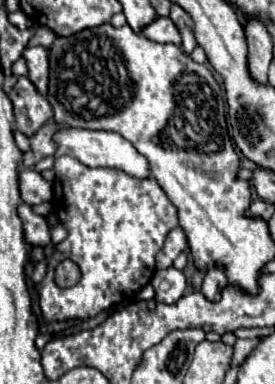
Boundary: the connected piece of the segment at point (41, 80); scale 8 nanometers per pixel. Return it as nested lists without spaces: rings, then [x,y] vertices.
[[[30,47],[24,51],[22,57],[26,59],[26,65],[28,65],[28,79],[40,91],[40,95],[46,95],[46,89],[48,89],[48,49]]]

